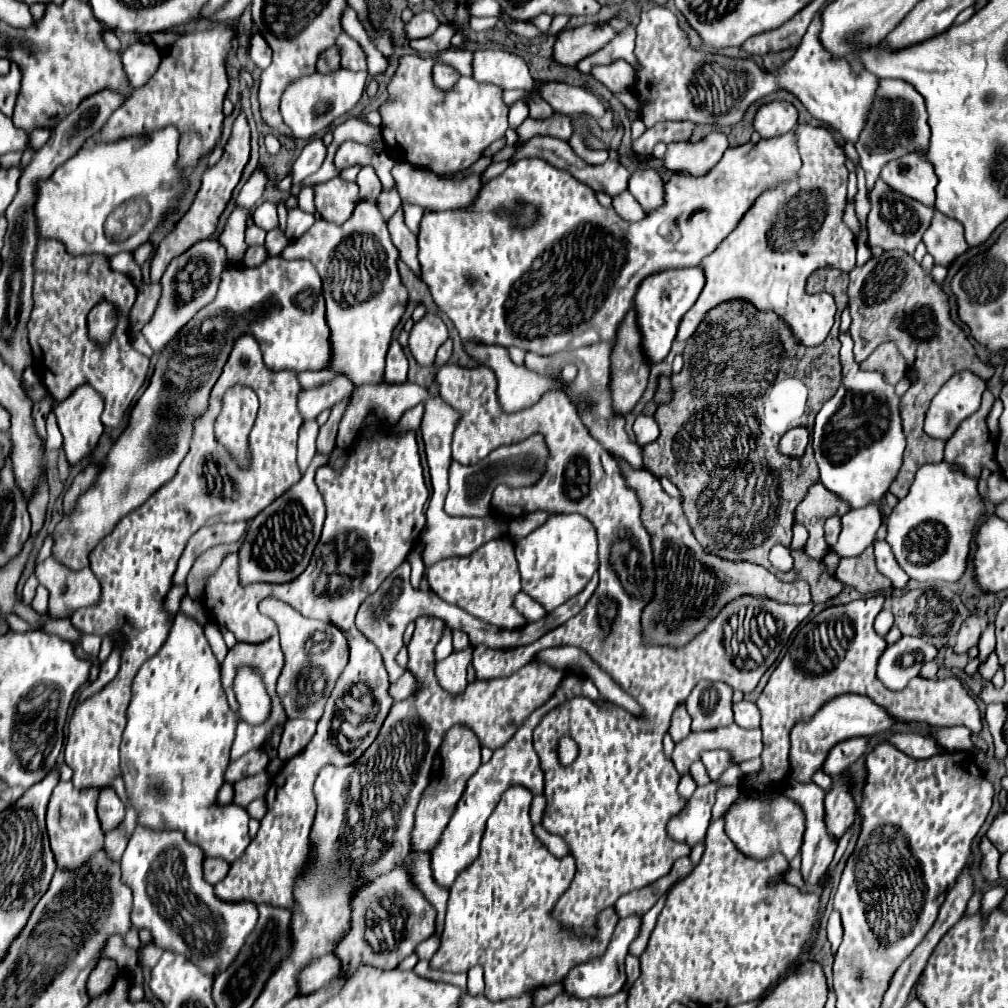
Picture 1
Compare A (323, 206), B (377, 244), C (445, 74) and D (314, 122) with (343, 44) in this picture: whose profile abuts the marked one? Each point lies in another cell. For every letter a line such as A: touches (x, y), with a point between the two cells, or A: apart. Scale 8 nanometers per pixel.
A: apart
B: apart
C: apart
D: touches (353, 70)

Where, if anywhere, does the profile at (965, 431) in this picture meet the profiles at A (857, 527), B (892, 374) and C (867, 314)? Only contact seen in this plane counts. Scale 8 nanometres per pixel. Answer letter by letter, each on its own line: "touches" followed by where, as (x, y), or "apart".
A: apart
B: apart
C: touches (944, 449)

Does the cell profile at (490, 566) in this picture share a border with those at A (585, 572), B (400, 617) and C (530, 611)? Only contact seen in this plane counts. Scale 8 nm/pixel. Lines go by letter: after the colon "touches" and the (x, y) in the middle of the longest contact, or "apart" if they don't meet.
A: touches (517, 565)
B: touches (472, 614)
C: touches (516, 608)

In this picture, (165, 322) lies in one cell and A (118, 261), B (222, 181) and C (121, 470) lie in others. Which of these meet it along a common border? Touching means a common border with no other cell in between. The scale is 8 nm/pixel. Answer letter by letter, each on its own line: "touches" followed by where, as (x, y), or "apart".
A: apart
B: touches (191, 245)
C: touches (198, 310)

